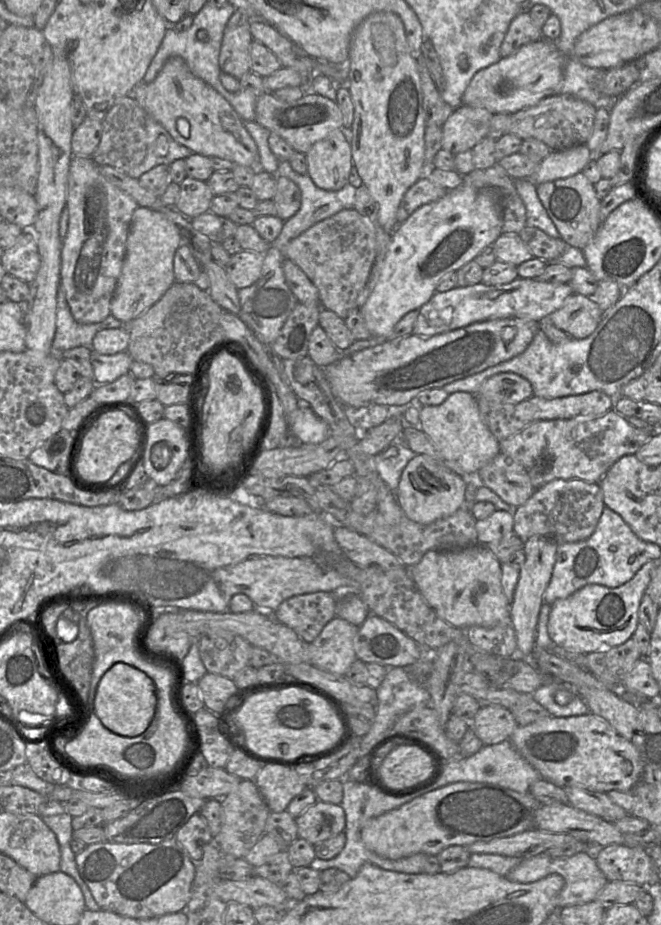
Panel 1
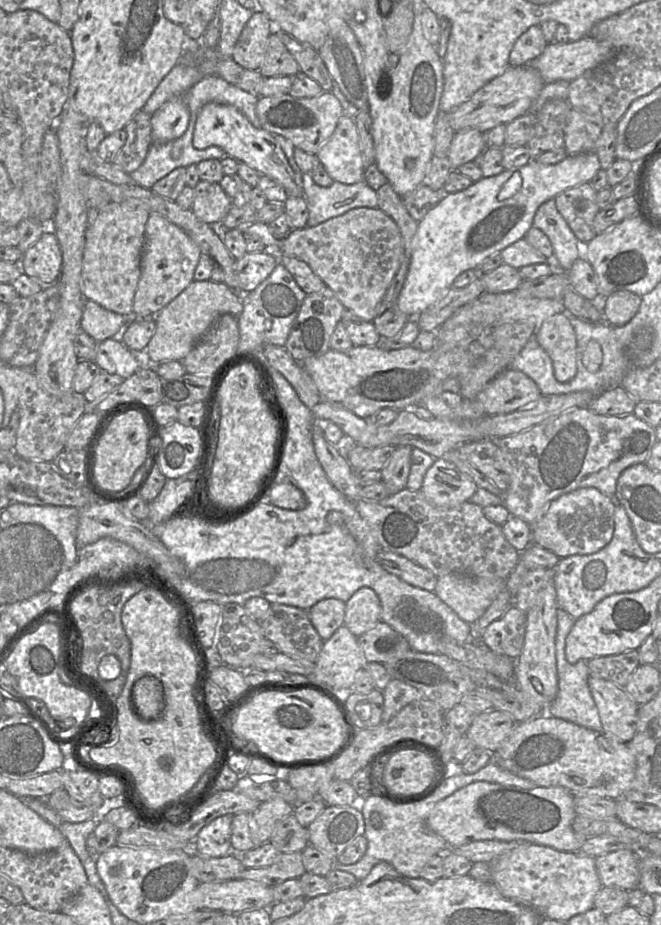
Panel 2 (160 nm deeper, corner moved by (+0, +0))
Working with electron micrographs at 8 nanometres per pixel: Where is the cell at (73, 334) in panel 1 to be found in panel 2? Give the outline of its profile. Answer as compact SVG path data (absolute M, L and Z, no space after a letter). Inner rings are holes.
M87 300L80 326L97 342L102 342L117 335L124 321L124 315L107 310L92 300Z

